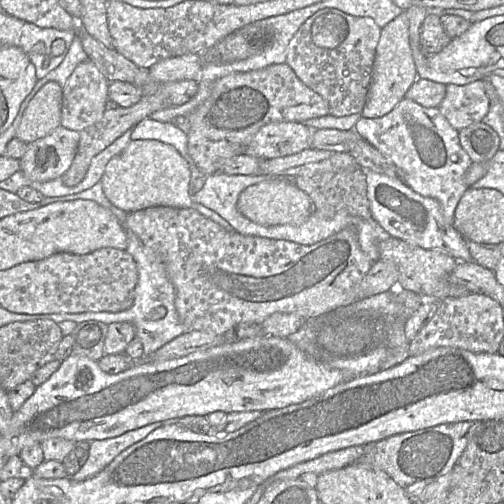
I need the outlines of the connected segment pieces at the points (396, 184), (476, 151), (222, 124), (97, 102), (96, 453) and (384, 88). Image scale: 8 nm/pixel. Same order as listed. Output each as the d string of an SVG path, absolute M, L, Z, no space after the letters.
M365 170L365 175L371 214L390 236L426 250L445 253L459 262L473 260L465 238L445 221L437 200L418 194L398 177L371 170Z
M478 122L458 131L459 142L473 162L489 162L499 151L498 134L484 122Z
M287 63L248 72L235 72L216 80L209 96L188 116L188 152L198 169L210 176L230 158L246 154L258 130L273 122L299 122L330 115L329 105L296 76Z
M89 59L78 64L63 88L60 125L80 132L100 120L110 101L109 83Z
M174 421L155 422L125 432L114 438L88 442L90 443L88 458L81 469L71 476L71 478L74 481L84 481L95 476L108 466L122 451L143 440L151 432L160 428L162 425L167 425L169 423L174 423Z
M407 10L382 28L375 54L372 79L366 103L360 113L363 118L385 116L405 97L406 93L418 78L409 44L409 17Z

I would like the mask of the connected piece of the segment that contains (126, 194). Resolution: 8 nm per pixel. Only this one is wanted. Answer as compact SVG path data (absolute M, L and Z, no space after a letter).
M135 140L106 165L102 188L106 198L127 213L154 206L193 208L189 194L191 172L187 161L171 145L157 140Z

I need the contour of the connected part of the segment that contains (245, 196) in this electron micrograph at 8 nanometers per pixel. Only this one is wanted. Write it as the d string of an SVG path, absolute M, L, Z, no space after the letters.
M288 178L272 179L244 189L238 197L237 209L252 222L263 226L299 225L310 216L312 203L292 180Z

